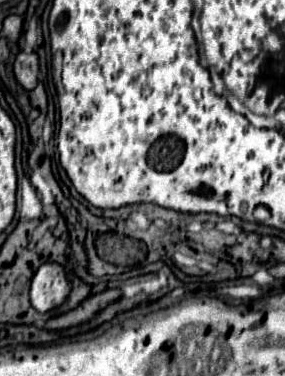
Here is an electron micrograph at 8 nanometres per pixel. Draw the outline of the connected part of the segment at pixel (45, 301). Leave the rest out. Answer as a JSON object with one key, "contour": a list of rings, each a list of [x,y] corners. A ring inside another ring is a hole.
{"contour":[[[50,262],[38,268],[38,276],[34,276],[34,284],[30,286],[30,303],[42,314],[52,312],[68,300],[70,292],[72,282],[68,280],[64,268]]]}

